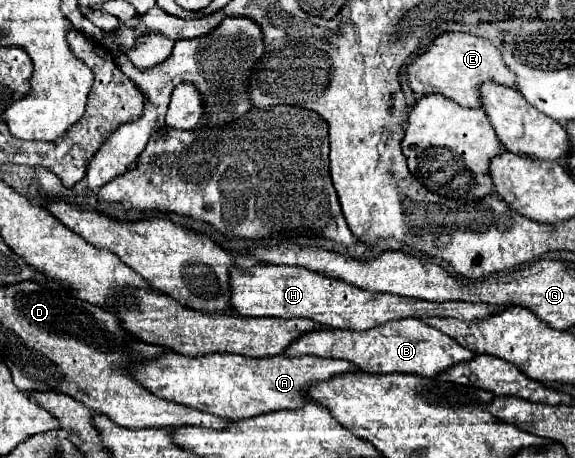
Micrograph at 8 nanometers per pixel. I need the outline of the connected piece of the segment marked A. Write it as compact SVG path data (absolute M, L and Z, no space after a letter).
M164 353L158 359L144 361L134 367L134 377L148 391L162 399L184 403L198 411L208 411L232 421L250 419L260 413L278 409L300 409L310 403L308 389L318 381L336 375L360 371L354 363L326 357L240 357L234 353L212 353L206 357L188 357L180 353Z

